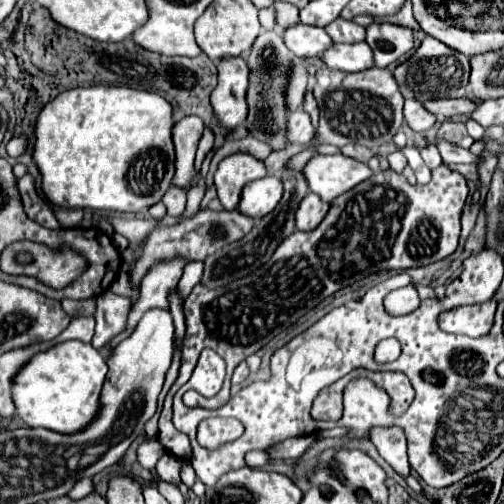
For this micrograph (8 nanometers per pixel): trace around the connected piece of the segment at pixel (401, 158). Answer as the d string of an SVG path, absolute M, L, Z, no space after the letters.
M395 151L395 153L387 155L387 159L389 159L389 165L391 165L391 169L395 173L401 173L407 167L407 159L405 159L405 155L401 151Z

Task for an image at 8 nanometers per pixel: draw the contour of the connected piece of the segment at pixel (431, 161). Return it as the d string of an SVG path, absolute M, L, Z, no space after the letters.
M427 145L425 149L421 149L421 155L423 155L423 159L425 159L425 163L427 163L429 169L435 169L435 167L439 167L443 163L435 145Z

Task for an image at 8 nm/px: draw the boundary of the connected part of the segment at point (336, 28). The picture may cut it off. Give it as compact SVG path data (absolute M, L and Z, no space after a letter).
M337 19L333 23L329 23L325 27L325 31L329 33L329 37L335 41L335 43L359 43L359 41L365 41L365 27L361 25L355 25L353 21L347 21L347 19Z

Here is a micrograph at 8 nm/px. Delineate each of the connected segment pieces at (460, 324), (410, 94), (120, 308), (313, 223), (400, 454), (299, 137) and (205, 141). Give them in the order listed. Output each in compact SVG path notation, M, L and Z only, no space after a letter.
M491 299L481 305L457 307L451 311L441 313L439 327L445 333L453 335L467 335L467 337L483 337L493 327L497 301Z
M425 37L421 47L403 61L393 71L399 91L405 99L415 101L429 101L429 99L443 99L443 97L465 97L465 87L469 83L469 59L455 49L449 49L445 43L437 41L435 37Z
M109 289L97 297L97 311L95 311L97 329L95 329L93 337L97 337L99 351L105 349L105 345L113 337L117 337L119 333L125 331L129 309L131 309L129 299L119 297Z
M309 193L297 209L297 229L313 231L325 219L327 211L329 211L329 203L321 201L321 197L317 197L315 193Z
M371 427L369 439L377 447L379 455L403 477L411 473L407 459L407 439L401 427Z
M297 109L293 113L289 113L289 141L293 143L301 143L301 145L307 145L313 135L315 135L315 127L311 125L311 119L309 115L303 111L303 109Z
M205 125L205 131L203 131L201 141L199 141L199 147L197 147L197 159L195 159L195 167L197 167L197 169L201 169L203 159L205 159L205 157L207 157L207 153L211 151L211 147L213 147L213 139L215 139L213 131Z

